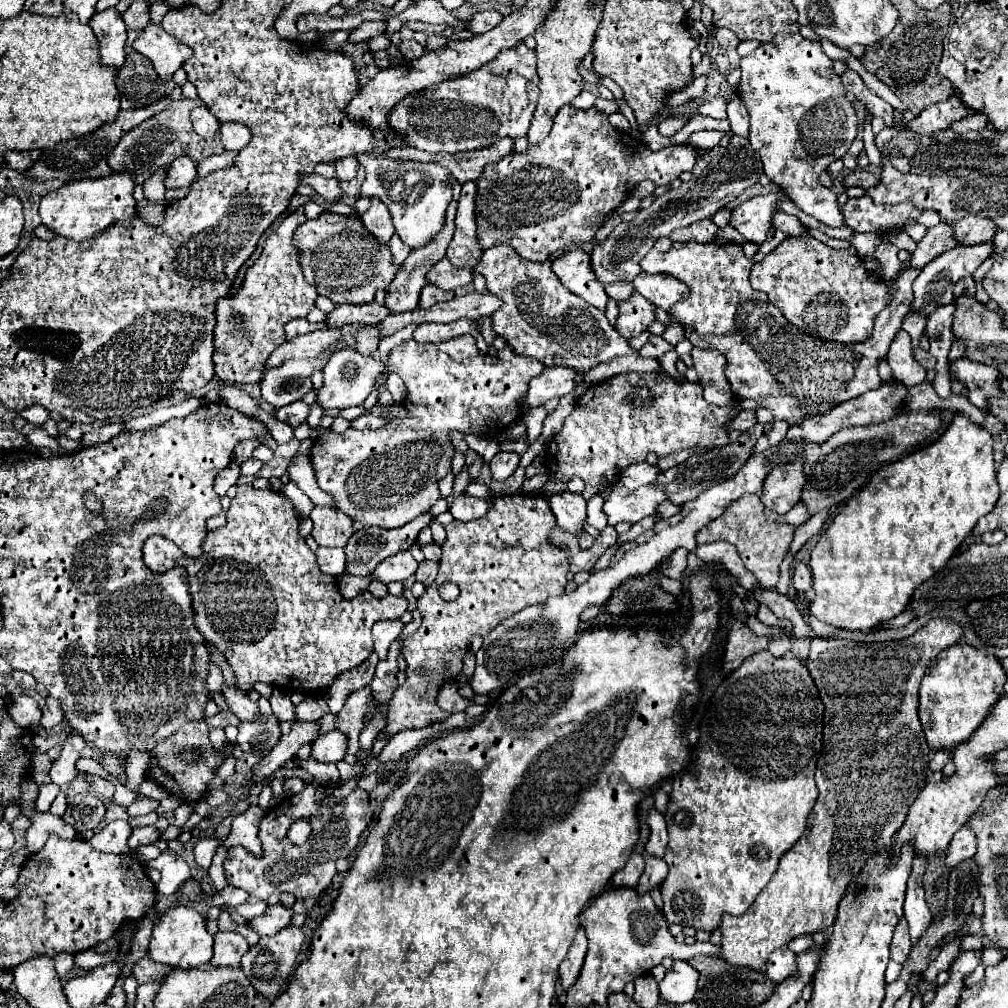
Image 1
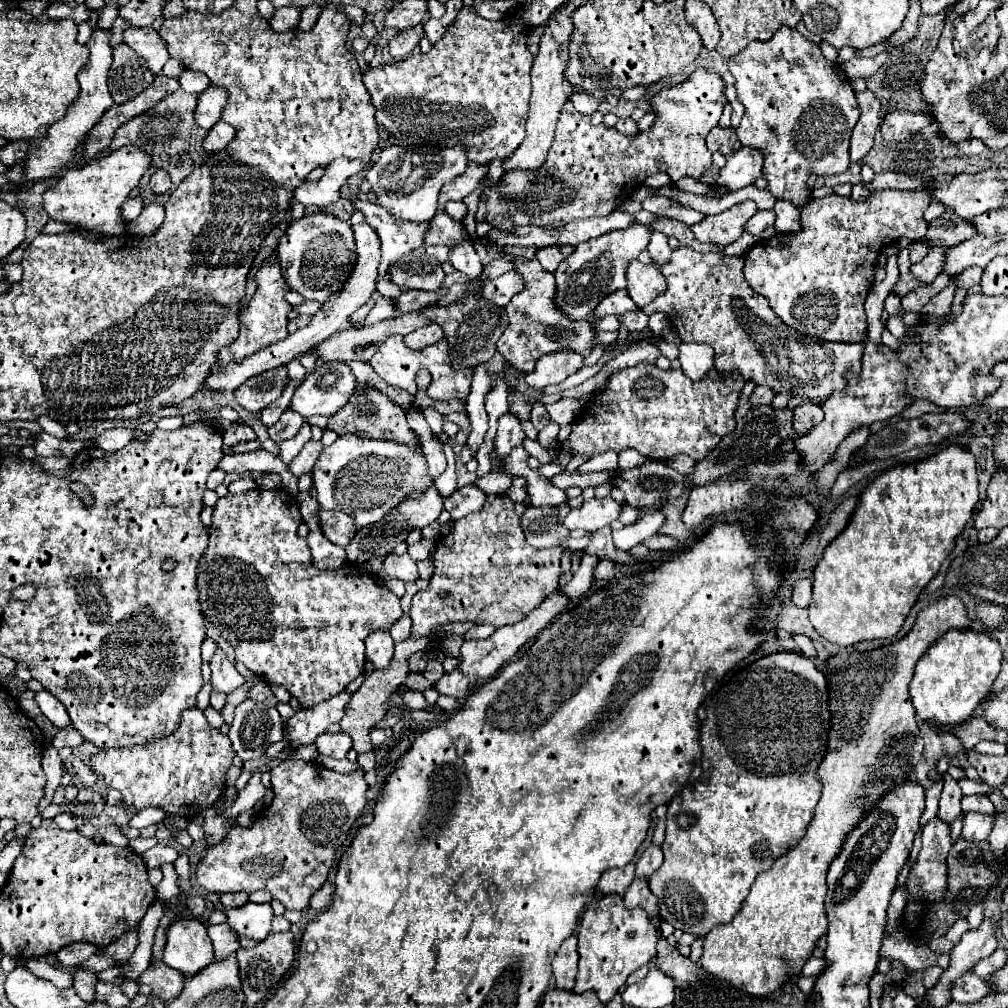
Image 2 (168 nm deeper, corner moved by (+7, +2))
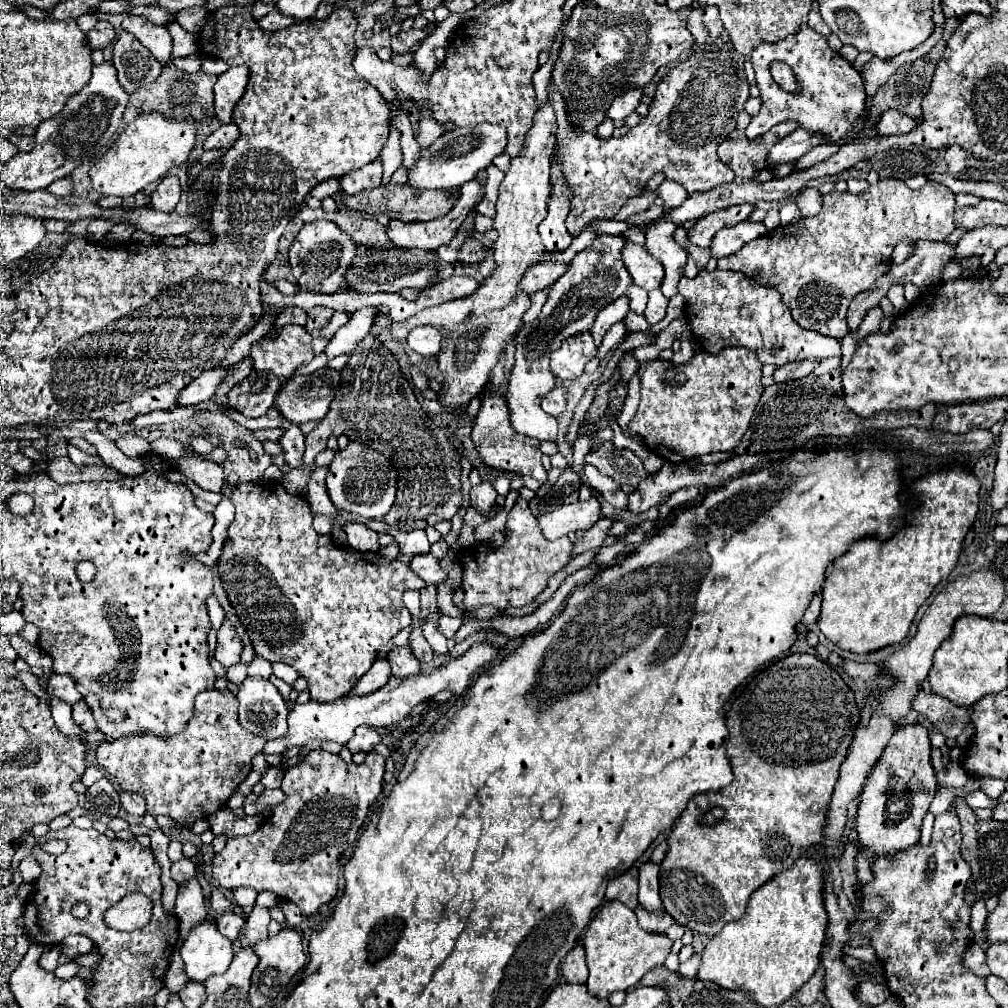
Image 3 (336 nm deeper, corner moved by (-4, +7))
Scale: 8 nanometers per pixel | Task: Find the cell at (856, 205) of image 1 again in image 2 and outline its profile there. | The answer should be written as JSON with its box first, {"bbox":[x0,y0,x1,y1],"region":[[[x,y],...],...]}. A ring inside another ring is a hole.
{"bbox":[744,189,930,343],"region":[[[882,189],[882,191],[870,191],[870,197],[864,201],[852,201],[850,197],[840,197],[840,195],[826,195],[822,199],[812,199],[804,209],[802,209],[802,231],[798,233],[776,233],[772,239],[764,241],[760,239],[746,255],[744,255],[744,279],[748,281],[748,285],[762,297],[768,299],[772,311],[792,329],[816,337],[816,339],[824,339],[824,341],[838,341],[838,343],[860,343],[862,337],[866,335],[866,315],[864,315],[864,301],[866,295],[870,291],[870,287],[874,285],[874,273],[876,273],[876,263],[878,263],[878,255],[880,249],[884,247],[884,243],[894,243],[902,237],[914,241],[920,241],[926,235],[928,223],[924,221],[924,211],[930,205],[930,193],[928,191],[898,191],[898,189]]]}

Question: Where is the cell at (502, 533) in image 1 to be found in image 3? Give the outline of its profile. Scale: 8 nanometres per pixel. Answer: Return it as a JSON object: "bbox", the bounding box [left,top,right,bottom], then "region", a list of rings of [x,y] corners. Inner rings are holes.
{"bbox":[457,498,573,612],"region":[[[517,498],[515,506],[507,516],[507,524],[503,530],[505,544],[501,548],[491,548],[487,544],[479,544],[473,548],[459,550],[459,562],[463,568],[463,600],[457,604],[461,612],[479,608],[479,606],[495,606],[505,610],[509,606],[521,608],[531,604],[545,588],[553,574],[563,570],[571,560],[573,542],[563,536],[559,540],[549,542],[543,538],[541,528],[533,512],[529,510],[527,500]]]}

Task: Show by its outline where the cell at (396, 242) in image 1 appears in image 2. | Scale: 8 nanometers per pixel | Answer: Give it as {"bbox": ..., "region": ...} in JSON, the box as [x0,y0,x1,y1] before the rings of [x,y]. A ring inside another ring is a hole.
{"bbox":[376,275,403,299],"region":[[[388,275],[383,277],[378,283],[376,283],[376,289],[377,292],[388,298],[396,299],[403,293],[403,290],[400,287],[394,285],[390,281]]]}

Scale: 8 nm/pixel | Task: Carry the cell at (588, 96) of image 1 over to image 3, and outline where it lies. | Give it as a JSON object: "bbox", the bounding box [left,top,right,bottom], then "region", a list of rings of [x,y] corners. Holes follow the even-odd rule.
{"bbox":[607,90,643,120],"region":[[[629,90],[629,92],[617,96],[613,100],[611,108],[607,110],[607,118],[611,118],[611,120],[623,120],[627,114],[631,114],[637,108],[637,104],[641,100],[641,94],[643,94],[641,90]]]}

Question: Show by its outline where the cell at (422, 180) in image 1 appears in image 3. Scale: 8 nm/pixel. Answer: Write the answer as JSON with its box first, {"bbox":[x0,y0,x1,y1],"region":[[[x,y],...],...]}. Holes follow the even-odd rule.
{"bbox":[407,124,507,190],"region":[[[479,124],[475,128],[455,128],[439,136],[431,146],[419,150],[419,160],[409,168],[407,186],[413,190],[433,190],[433,188],[455,188],[459,180],[473,180],[477,170],[487,168],[495,156],[505,150],[507,132],[493,124]]]}

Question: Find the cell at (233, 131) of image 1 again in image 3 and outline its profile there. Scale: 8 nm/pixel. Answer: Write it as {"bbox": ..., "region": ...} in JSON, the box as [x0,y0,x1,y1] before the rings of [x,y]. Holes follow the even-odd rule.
{"bbox":[207,122,239,146],"region":[[[231,122],[231,124],[225,124],[219,130],[215,130],[209,136],[207,146],[231,146],[237,138],[239,138],[239,128],[235,122]]]}

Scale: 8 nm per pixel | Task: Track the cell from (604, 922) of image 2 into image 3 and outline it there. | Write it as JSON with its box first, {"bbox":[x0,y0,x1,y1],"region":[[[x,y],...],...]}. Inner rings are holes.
{"bbox":[583,900,673,998],"region":[[[611,900],[587,926],[583,934],[583,946],[589,966],[587,988],[599,998],[609,998],[617,990],[627,990],[635,986],[653,968],[653,964],[663,964],[667,954],[671,952],[673,942],[667,938],[667,934],[645,932],[637,924],[635,912],[631,908],[627,908],[619,900]]]}

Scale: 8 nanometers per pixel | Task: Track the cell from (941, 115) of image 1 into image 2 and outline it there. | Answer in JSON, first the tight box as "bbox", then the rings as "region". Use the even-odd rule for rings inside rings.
{"bbox":[880,111,932,141],"region":[[[894,111],[888,113],[880,125],[880,133],[886,141],[904,141],[928,127],[932,117],[928,113],[910,113],[910,111]]]}

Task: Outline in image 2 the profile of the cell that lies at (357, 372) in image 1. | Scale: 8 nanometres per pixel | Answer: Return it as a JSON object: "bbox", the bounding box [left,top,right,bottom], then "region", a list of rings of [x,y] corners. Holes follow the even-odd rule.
{"bbox":[290,363,356,419],"region":[[[322,363],[312,373],[308,373],[304,383],[296,389],[290,401],[290,409],[304,419],[312,415],[332,415],[348,403],[348,397],[354,393],[354,387],[356,377],[346,363]]]}

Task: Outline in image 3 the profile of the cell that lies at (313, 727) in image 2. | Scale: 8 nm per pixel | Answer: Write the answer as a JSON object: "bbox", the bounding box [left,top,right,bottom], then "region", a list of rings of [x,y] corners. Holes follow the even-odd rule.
{"bbox":[349,660,391,696],"region":[[[375,660],[375,664],[369,668],[369,672],[351,688],[349,696],[367,696],[375,690],[379,690],[391,676],[391,666],[387,660]]]}

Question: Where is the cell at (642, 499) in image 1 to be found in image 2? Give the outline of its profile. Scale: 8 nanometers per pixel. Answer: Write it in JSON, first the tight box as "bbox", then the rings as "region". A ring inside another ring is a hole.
{"bbox":[564,499,620,531],"region":[[[590,499],[584,501],[578,509],[572,509],[566,519],[564,519],[564,527],[568,531],[572,529],[584,529],[584,531],[598,531],[606,525],[610,525],[612,521],[616,521],[620,515],[620,505],[612,499]]]}

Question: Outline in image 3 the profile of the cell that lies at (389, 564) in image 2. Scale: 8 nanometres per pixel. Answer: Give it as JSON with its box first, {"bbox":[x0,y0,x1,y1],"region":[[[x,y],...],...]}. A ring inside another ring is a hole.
{"bbox":[411,554,447,584],"region":[[[417,554],[411,558],[411,570],[427,584],[439,584],[447,574],[441,570],[439,560],[429,554]]]}

